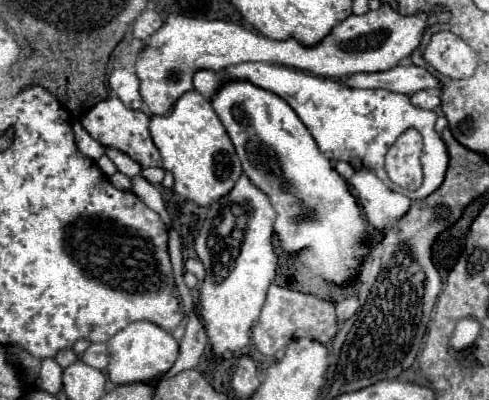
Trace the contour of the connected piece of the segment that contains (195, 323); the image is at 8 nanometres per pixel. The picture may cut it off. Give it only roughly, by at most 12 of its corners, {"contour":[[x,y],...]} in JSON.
{"contour":[[196,310],[180,340],[180,356],[164,378],[200,364],[208,338]]}

